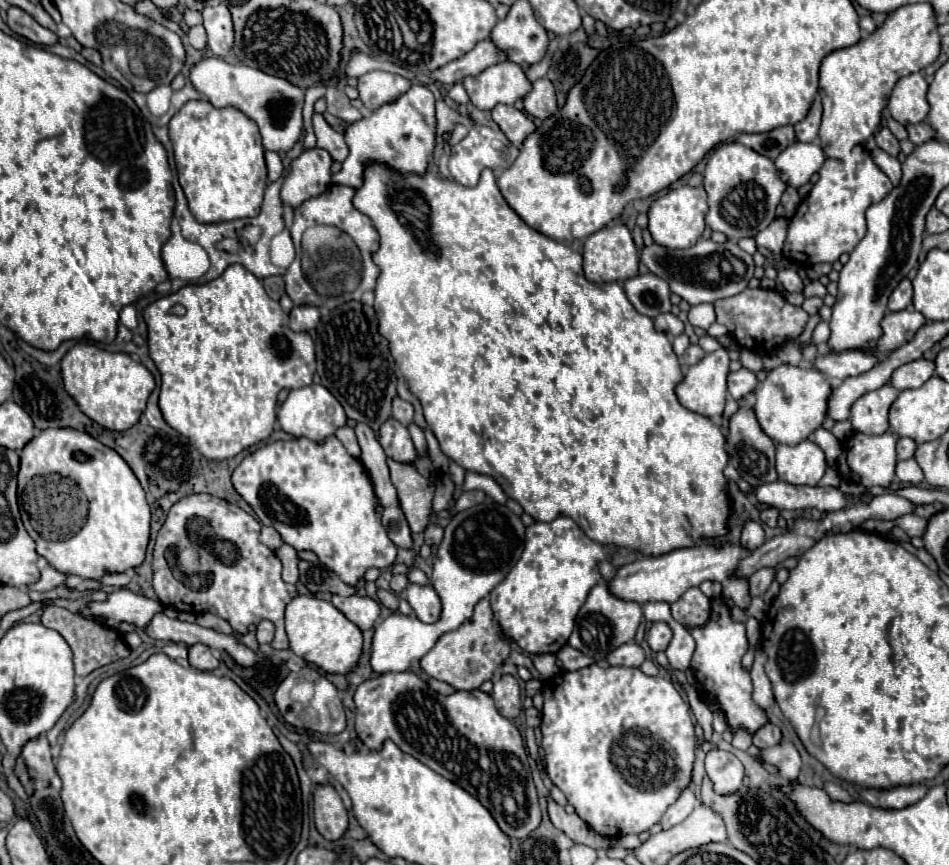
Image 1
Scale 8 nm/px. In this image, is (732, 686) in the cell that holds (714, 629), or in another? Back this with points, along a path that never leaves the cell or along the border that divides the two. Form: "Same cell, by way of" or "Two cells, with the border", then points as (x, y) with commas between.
Same cell, by way of (723, 657), (723, 674)

